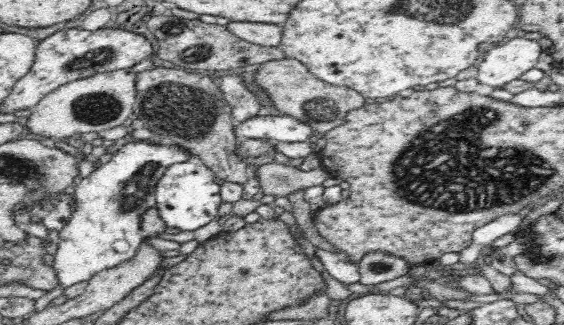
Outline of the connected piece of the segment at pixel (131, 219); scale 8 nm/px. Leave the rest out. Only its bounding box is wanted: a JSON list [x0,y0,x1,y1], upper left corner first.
[53,141,189,287]

